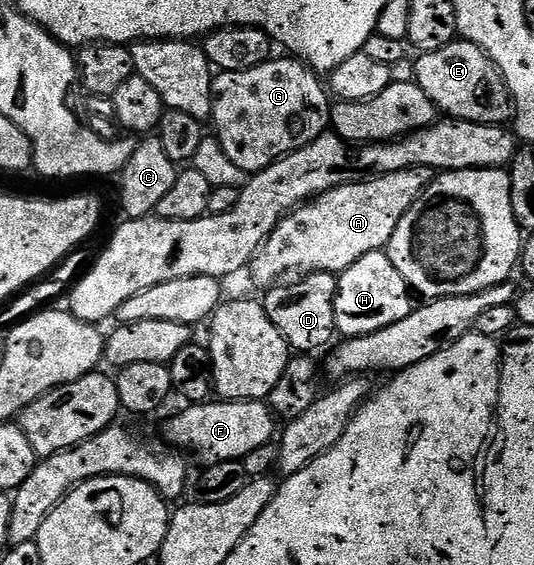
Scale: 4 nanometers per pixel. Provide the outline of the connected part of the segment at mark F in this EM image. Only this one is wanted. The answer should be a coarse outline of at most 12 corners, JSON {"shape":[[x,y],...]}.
{"shape":[[208,399],[168,419],[166,440],[204,466],[272,444],[266,400]]}

